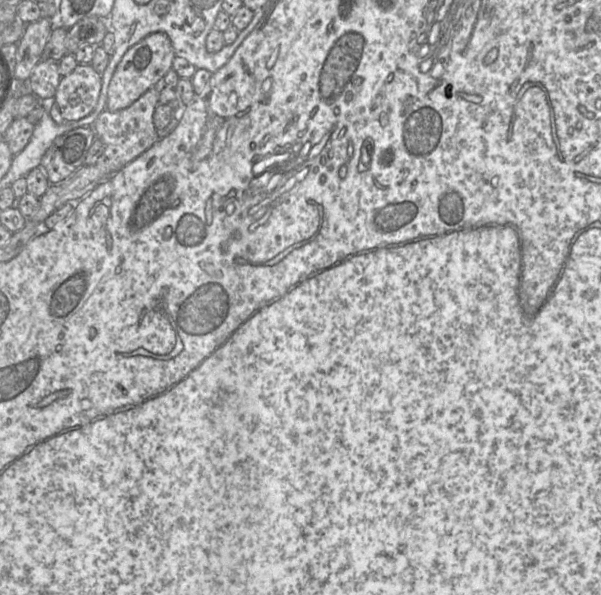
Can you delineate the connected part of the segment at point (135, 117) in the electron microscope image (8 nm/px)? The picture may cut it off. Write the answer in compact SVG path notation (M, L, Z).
M154 86L123 110L111 112L105 109L89 126L93 129L95 138L103 143L103 153L95 165L107 174L107 178L141 156L158 142L157 129L153 123L154 110L158 104L159 86Z

